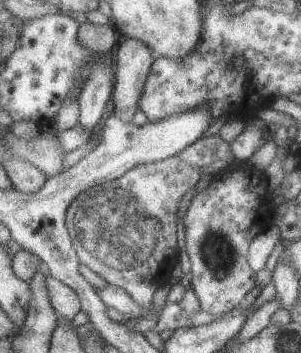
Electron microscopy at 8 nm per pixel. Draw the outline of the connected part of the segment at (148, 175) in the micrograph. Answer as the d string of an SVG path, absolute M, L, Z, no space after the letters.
M178 154L130 168L122 177L83 191L66 211L66 227L80 263L84 263L108 284L126 291L140 307L153 303L154 293L172 277L179 263L176 224L178 203L200 180L202 168L192 167Z

